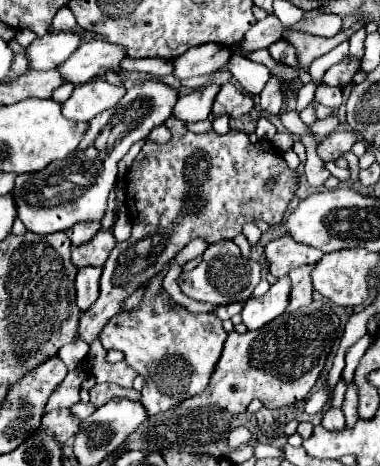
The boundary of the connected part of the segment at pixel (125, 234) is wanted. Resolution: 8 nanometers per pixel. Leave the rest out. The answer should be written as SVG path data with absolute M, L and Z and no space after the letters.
M125 205L119 207L117 215L119 215L119 219L117 219L115 227L113 227L113 235L115 235L115 239L119 243L125 243L125 241L131 239L131 217L129 217L129 211L127 211Z

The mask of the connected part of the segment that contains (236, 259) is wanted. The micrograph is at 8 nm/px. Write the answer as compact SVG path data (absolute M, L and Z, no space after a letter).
M221 239L209 245L209 249L203 253L201 263L193 271L183 271L177 279L181 291L187 297L195 301L211 303L215 307L227 305L233 301L245 301L253 293L259 281L261 281L261 265L255 261L243 259L239 247L231 239Z

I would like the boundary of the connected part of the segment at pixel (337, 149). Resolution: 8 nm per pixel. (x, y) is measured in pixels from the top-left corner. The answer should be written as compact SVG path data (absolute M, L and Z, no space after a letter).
M337 131L337 133L331 133L329 137L325 137L319 147L317 147L317 153L323 161L335 161L339 159L343 153L351 151L351 147L357 143L357 137L353 131Z

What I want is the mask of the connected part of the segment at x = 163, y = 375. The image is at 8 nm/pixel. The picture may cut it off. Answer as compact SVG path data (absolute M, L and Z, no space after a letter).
M163 267L147 281L139 309L113 315L99 335L105 349L123 351L125 361L145 377L141 403L149 415L173 409L183 399L203 393L209 387L227 339L227 331L217 315L191 313L171 299L161 285L167 269L169 267Z

